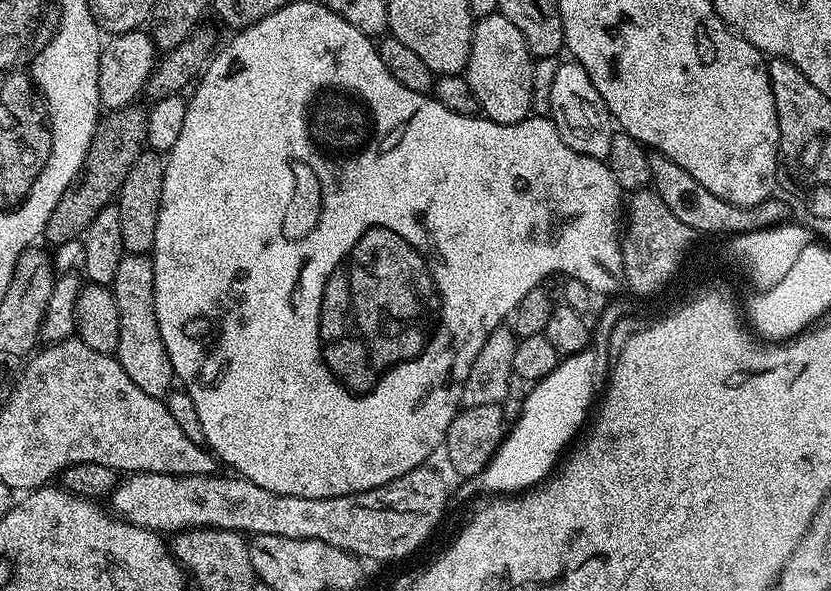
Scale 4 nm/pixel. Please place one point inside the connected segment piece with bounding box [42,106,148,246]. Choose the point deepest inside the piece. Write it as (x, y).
(120, 137)

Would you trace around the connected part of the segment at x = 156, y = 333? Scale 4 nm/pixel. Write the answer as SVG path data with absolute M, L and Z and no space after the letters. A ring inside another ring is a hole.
M124 255L122 262L118 262L118 274L114 274L110 287L118 302L116 359L138 390L157 398L167 397L174 388L174 373L170 354L166 354L166 342L162 342L162 330L158 330L158 314L154 310L154 266L151 255Z

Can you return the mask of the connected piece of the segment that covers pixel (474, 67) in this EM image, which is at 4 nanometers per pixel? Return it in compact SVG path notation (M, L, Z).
M502 15L482 16L472 30L472 49L466 69L466 79L474 94L479 111L496 124L521 124L532 112L532 65L526 42L514 26Z

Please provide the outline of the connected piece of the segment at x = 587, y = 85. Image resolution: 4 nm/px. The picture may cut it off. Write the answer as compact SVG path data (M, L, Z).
M560 63L554 74L554 86L550 86L548 112L566 146L570 146L575 152L592 156L595 160L607 157L614 135L614 121L606 102L602 102L602 94L598 94L594 82L590 82L590 74L586 74L581 64Z

